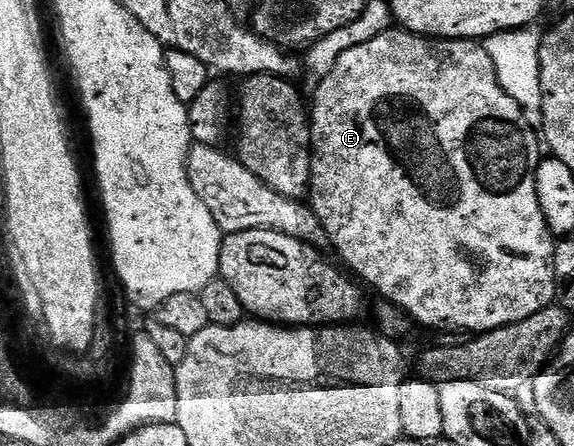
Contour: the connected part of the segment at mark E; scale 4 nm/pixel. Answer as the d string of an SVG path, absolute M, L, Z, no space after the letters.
M391 30L380 34L376 38L372 38L372 42L363 42L361 46L352 46L352 50L340 54L340 58L336 61L336 66L332 66L332 74L328 74L328 78L324 78L319 82L317 88L313 89L312 96L314 96L314 104L312 100L312 107L309 109L311 154L308 203L310 207L313 208L314 213L320 218L320 222L324 226L332 248L334 244L335 250L342 255L342 260L347 265L344 263L342 264L345 265L363 285L371 284L371 286L382 295L381 299L383 301L392 303L398 308L401 308L413 323L415 320L416 323L423 324L426 328L447 328L450 332L470 332L466 334L491 332L494 328L503 328L512 322L520 322L524 318L528 318L532 314L539 312L542 308L547 307L547 305L555 299L554 246L556 240L550 231L544 214L540 210L540 198L536 198L536 174L538 173L539 163L544 156L544 153L538 149L540 136L539 133L538 136L534 133L535 125L526 117L521 106L506 93L504 86L500 86L498 75L496 74L496 66L492 66L492 58L488 58L488 50L486 49L485 43L477 40L435 40L433 36L418 36L415 32Z

